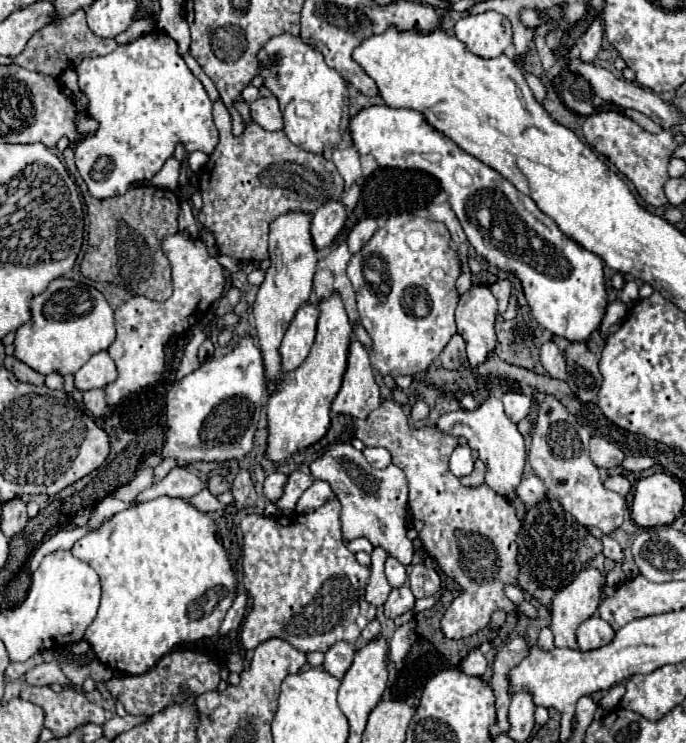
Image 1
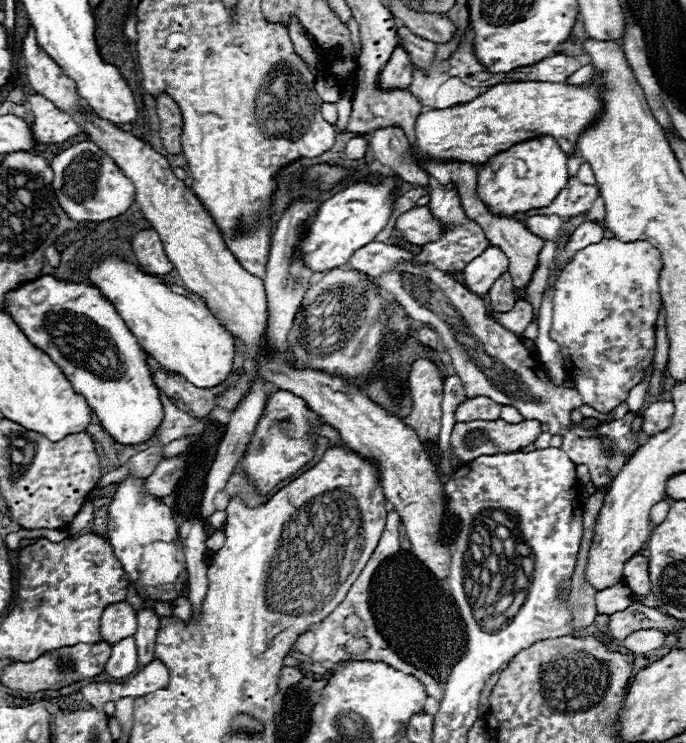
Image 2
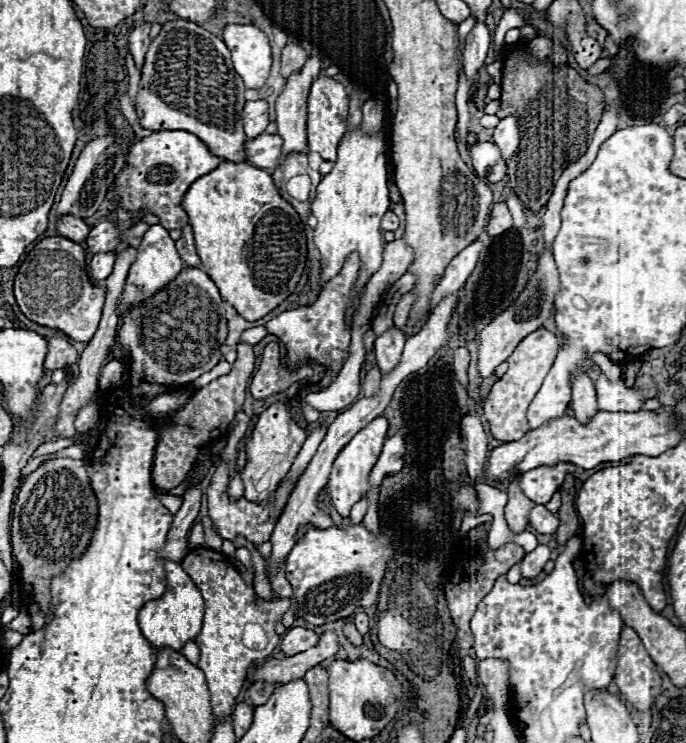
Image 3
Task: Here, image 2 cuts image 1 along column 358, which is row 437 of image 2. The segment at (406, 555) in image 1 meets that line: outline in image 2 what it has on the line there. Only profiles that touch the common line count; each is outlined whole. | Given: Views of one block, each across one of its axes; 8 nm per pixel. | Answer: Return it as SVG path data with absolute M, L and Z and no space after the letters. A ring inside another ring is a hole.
M502 418L498 420L472 420L472 422L460 422L454 426L452 436L450 436L450 446L454 452L460 456L462 464L470 464L478 456L488 456L488 454L502 454L502 452L512 452L518 448L524 448L526 444L532 444L538 434L540 434L540 422L538 420L522 420L518 424L508 424Z

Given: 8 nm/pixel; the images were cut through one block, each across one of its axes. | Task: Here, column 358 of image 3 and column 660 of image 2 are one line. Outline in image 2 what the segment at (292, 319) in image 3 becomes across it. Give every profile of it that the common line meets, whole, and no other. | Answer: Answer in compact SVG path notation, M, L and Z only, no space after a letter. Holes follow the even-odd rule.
M602 238L578 250L556 278L550 338L570 362L568 372L584 404L598 412L610 412L624 402L654 358L660 270L662 258L648 242Z

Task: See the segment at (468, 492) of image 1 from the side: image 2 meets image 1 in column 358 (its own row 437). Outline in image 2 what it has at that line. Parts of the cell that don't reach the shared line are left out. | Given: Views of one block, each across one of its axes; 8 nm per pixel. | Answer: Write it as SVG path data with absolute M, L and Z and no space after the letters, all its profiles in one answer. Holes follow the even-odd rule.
M416 360L410 368L408 384L412 394L412 412L402 418L406 426L410 426L422 442L438 444L440 422L442 422L442 374L430 360Z

